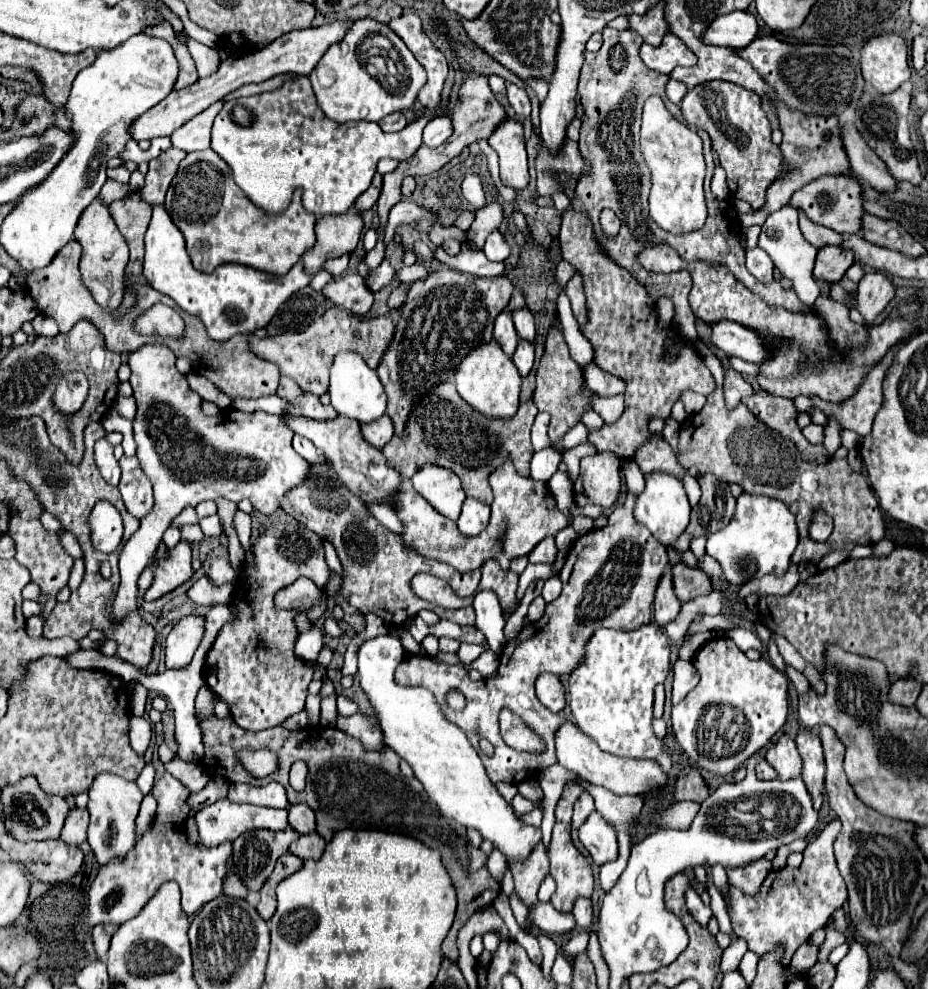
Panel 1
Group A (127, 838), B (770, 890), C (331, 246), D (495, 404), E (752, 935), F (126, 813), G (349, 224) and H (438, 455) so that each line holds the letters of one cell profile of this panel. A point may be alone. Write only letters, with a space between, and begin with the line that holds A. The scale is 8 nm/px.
A F
B E
C G
D
H

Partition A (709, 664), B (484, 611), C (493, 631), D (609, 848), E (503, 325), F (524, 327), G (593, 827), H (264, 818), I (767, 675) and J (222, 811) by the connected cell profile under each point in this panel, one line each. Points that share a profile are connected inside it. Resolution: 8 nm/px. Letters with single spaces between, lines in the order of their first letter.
A I
B C
D G
E
F
H J

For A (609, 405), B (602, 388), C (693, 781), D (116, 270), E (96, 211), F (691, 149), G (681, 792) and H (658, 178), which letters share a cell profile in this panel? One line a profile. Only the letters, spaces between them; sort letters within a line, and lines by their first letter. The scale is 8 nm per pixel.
A
B
C G
D E
F H

